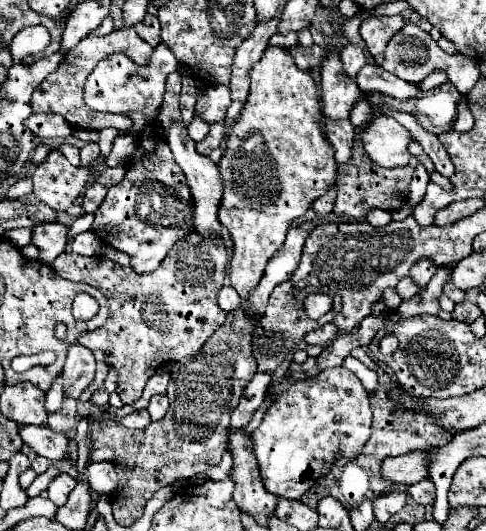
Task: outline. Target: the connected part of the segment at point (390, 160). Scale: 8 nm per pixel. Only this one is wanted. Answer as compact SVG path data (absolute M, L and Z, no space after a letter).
M381 115L375 117L371 125L363 131L363 147L367 155L379 165L379 167L405 167L409 165L409 143L411 135L409 131L397 123L393 117Z

